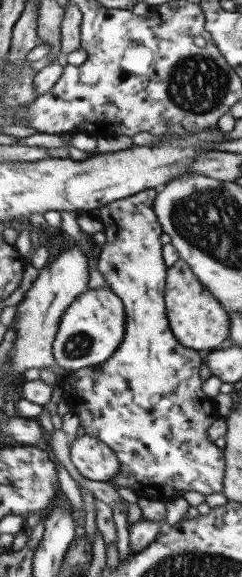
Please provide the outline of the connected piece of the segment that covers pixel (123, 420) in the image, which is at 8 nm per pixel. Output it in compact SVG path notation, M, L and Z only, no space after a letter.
M144 189L130 197L118 199L97 212L106 235L104 247L97 249L98 270L103 274L108 288L112 289L127 307L127 335L123 345L107 362L99 367L86 367L67 372L59 379L63 398L80 419L85 433L106 442L120 459L120 474L106 481L114 488L126 487L138 497L161 500L180 499L185 491L204 495L220 493L225 488L226 458L224 449L216 446L208 436L208 429L219 418L215 400L202 391L200 365L202 355L192 353L175 339L167 314L167 269L160 243L162 225L154 211L157 189Z

